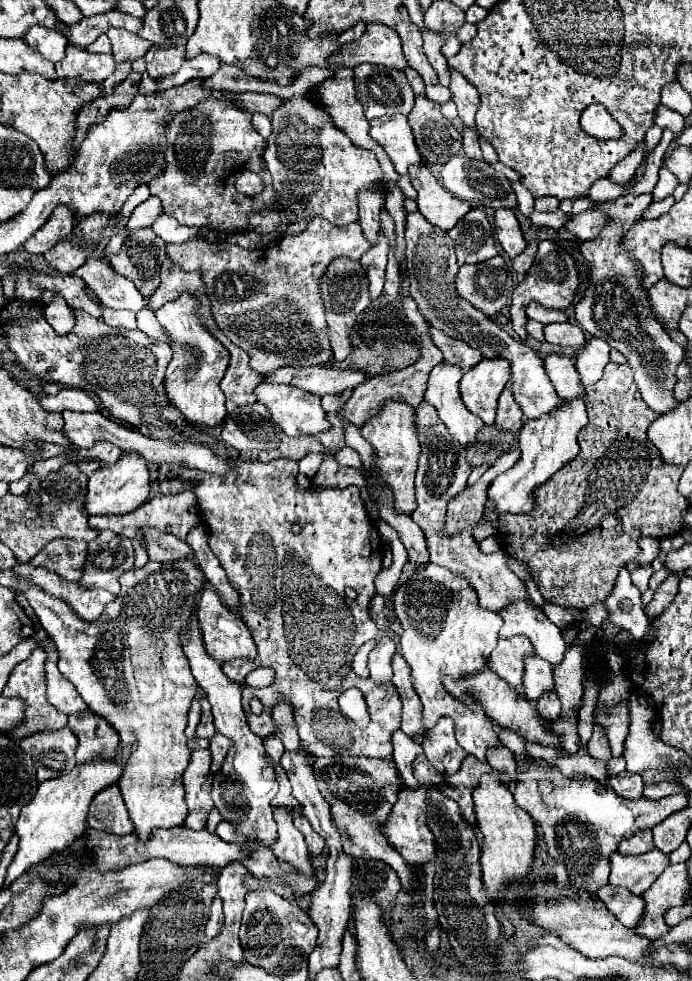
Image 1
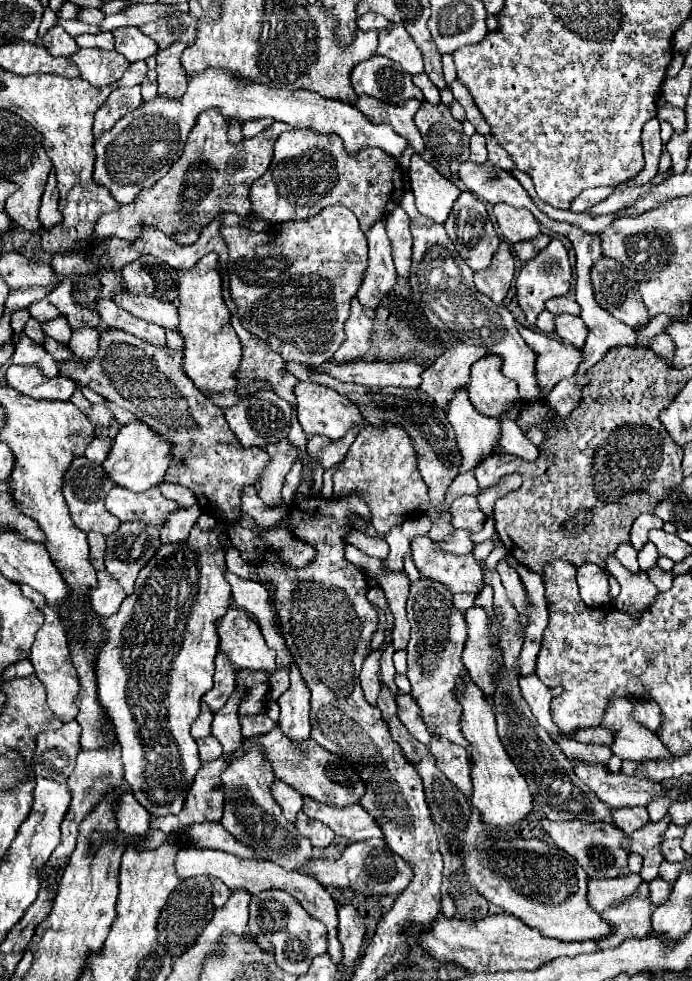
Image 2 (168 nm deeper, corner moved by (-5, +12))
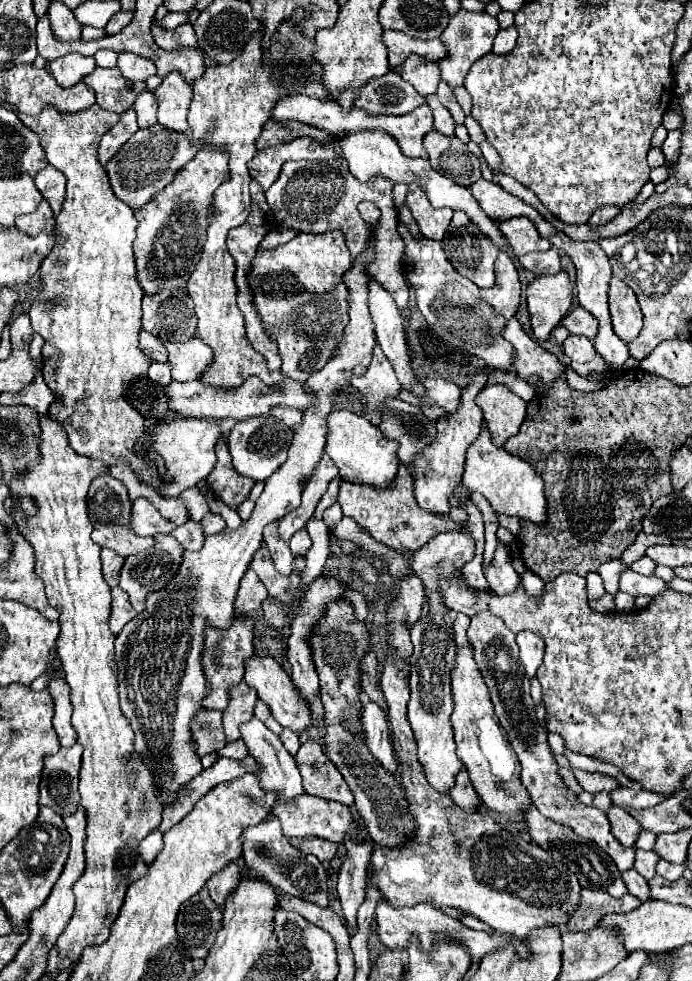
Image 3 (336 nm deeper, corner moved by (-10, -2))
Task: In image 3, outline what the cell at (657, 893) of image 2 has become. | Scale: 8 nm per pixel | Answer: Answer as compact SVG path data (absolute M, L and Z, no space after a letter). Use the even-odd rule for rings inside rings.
M631 868L631 870L627 870L627 872L621 872L621 878L623 878L623 882L625 882L625 886L627 886L629 894L639 896L641 900L647 900L647 898L649 898L647 880L645 880L641 874L637 874L633 868Z

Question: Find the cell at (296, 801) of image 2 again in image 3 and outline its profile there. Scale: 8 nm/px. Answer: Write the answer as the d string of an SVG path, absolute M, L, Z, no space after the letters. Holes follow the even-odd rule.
M253 716L249 722L241 724L241 740L245 742L249 754L257 760L257 764L261 764L259 780L261 780L261 786L265 790L275 790L279 794L279 798L283 798L283 800L289 800L289 798L305 792L301 786L301 774L299 774L299 768L295 764L295 758L285 750L279 736L275 736L261 720L257 720Z

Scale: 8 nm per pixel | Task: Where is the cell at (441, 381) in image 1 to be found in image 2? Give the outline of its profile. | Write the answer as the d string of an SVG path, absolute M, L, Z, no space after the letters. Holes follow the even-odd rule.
M464 388L452 394L452 402L448 402L446 416L456 430L456 440L462 452L460 472L468 472L478 466L478 460L490 456L498 448L500 438L500 422L496 418L488 418L480 414Z

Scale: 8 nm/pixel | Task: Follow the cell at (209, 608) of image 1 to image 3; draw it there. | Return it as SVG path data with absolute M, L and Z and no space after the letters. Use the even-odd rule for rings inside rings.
M251 656L247 662L245 662L245 682L257 690L259 694L259 700L263 700L273 718L283 726L283 728L289 728L293 730L295 734L303 734L307 732L309 728L315 726L315 720L311 716L311 708L309 704L299 696L295 684L291 682L291 678L287 676L287 672L281 668L279 662L275 662L271 656L267 658L257 658L257 656Z

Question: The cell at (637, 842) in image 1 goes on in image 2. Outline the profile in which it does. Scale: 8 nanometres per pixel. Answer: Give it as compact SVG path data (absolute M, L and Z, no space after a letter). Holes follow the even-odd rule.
M644 806L612 810L612 818L614 818L614 824L616 824L622 832L626 832L626 834L636 832L636 830L640 830L640 826L644 826L644 824L650 822L648 810L646 810Z

